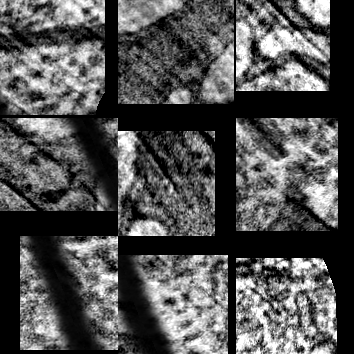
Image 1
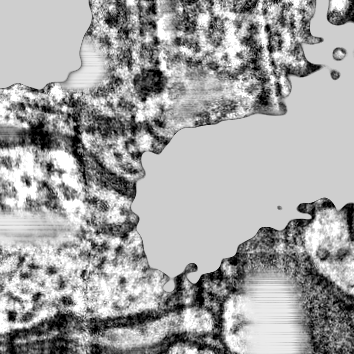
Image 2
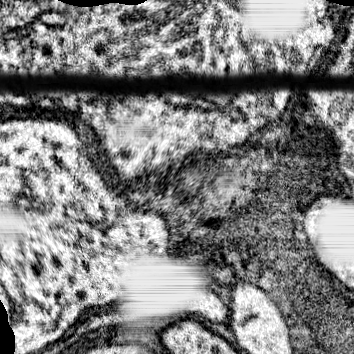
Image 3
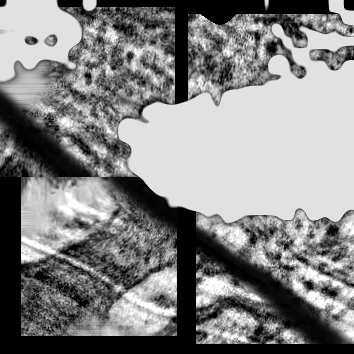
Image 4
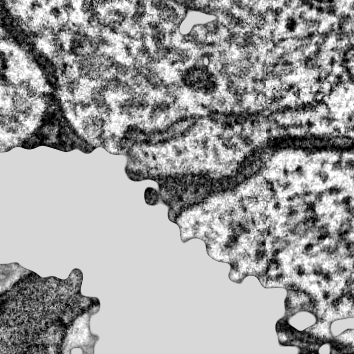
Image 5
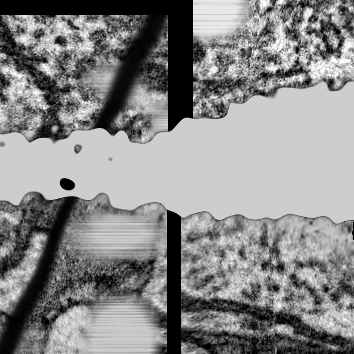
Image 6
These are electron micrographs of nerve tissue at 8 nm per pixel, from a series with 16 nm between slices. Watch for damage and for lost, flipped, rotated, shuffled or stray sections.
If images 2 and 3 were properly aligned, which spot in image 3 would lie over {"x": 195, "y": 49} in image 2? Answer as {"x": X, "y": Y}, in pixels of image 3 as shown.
{"x": 199, "y": 57}

